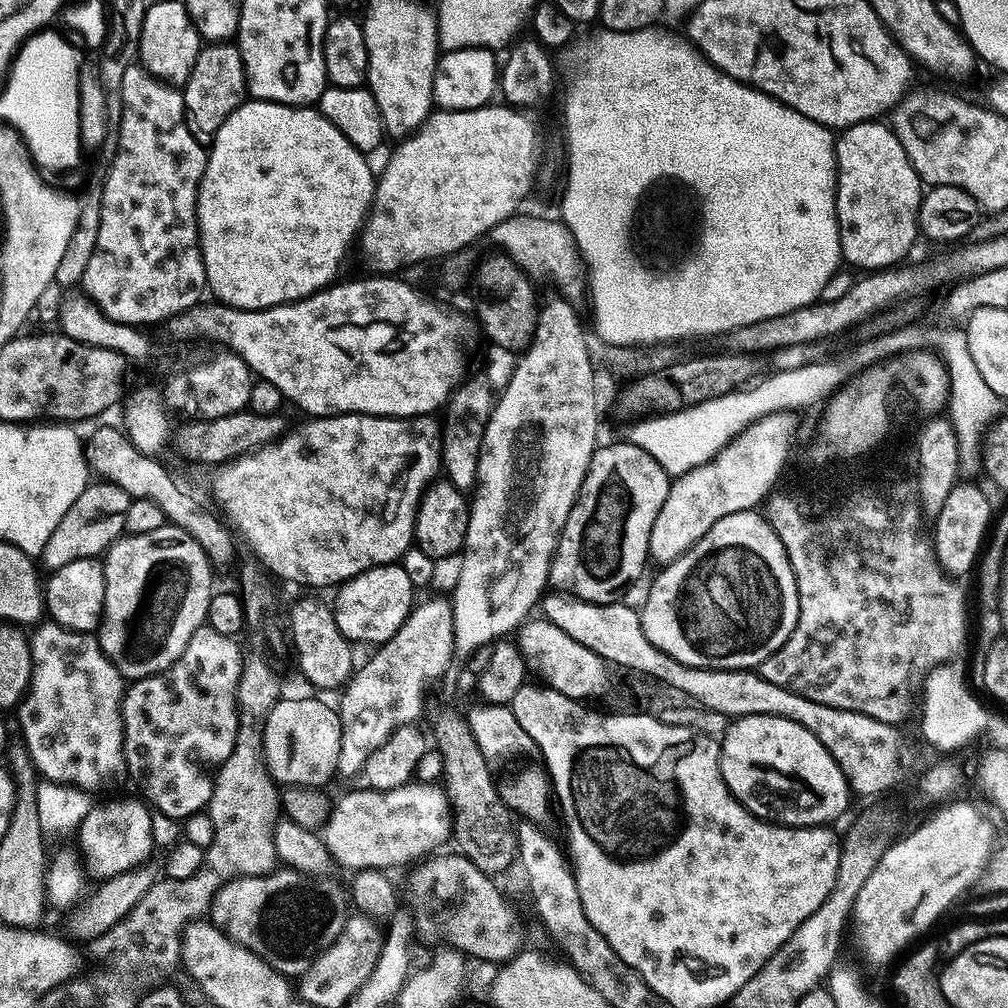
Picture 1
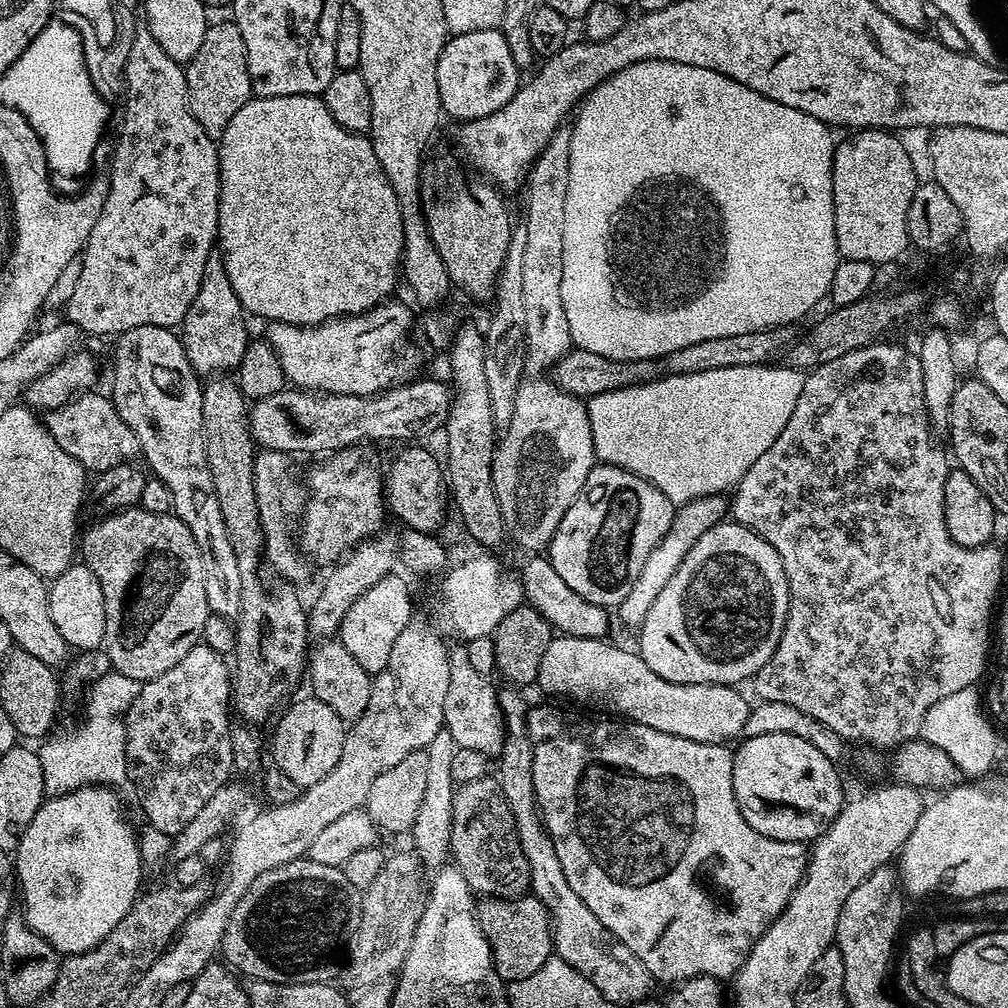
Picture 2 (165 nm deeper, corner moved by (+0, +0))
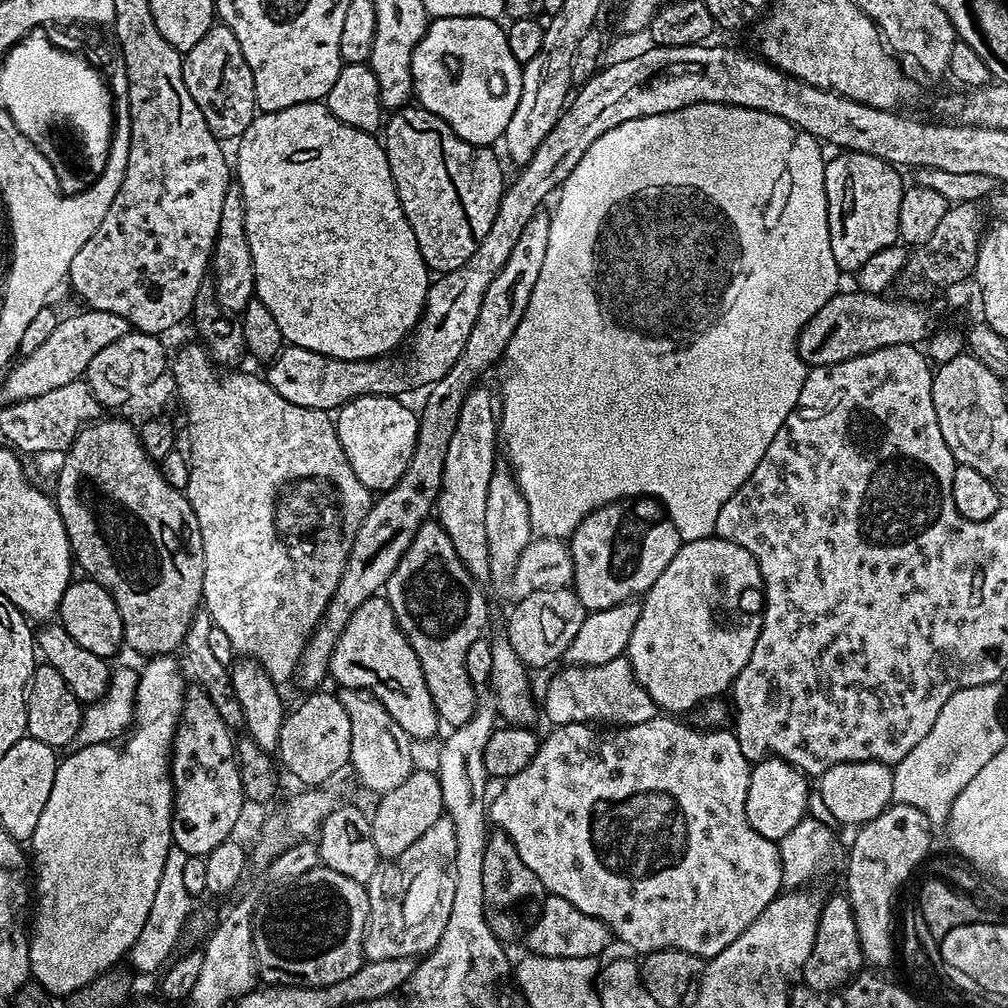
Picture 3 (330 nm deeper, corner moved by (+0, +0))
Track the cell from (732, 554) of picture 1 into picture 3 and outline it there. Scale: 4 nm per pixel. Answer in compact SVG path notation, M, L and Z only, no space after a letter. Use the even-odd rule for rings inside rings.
M709 538L706 540L693 540L685 543L670 561L663 572L657 577L656 583L649 589L648 595L643 599L643 606L638 622L632 631L632 637L628 643L626 653L630 661L632 671L636 673L636 679L643 684L644 689L649 692L661 709L688 708L691 704L699 702L703 696L712 696L715 692L720 692L735 676L739 677L744 669L752 663L752 655L756 653L756 643L760 637L760 632L764 628L764 610L766 599L764 600L764 576L760 573L760 564L752 557L752 552L748 548L743 548L740 544L735 544L732 540L716 540Z

